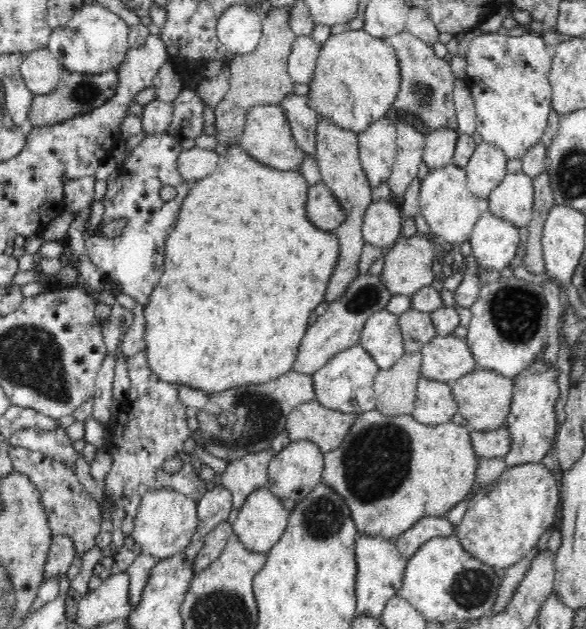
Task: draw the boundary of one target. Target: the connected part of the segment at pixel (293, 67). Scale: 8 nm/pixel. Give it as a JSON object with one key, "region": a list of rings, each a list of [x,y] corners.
{"region":[[[297,35],[288,56],[288,73],[293,82],[310,84],[321,46],[312,35]]]}

